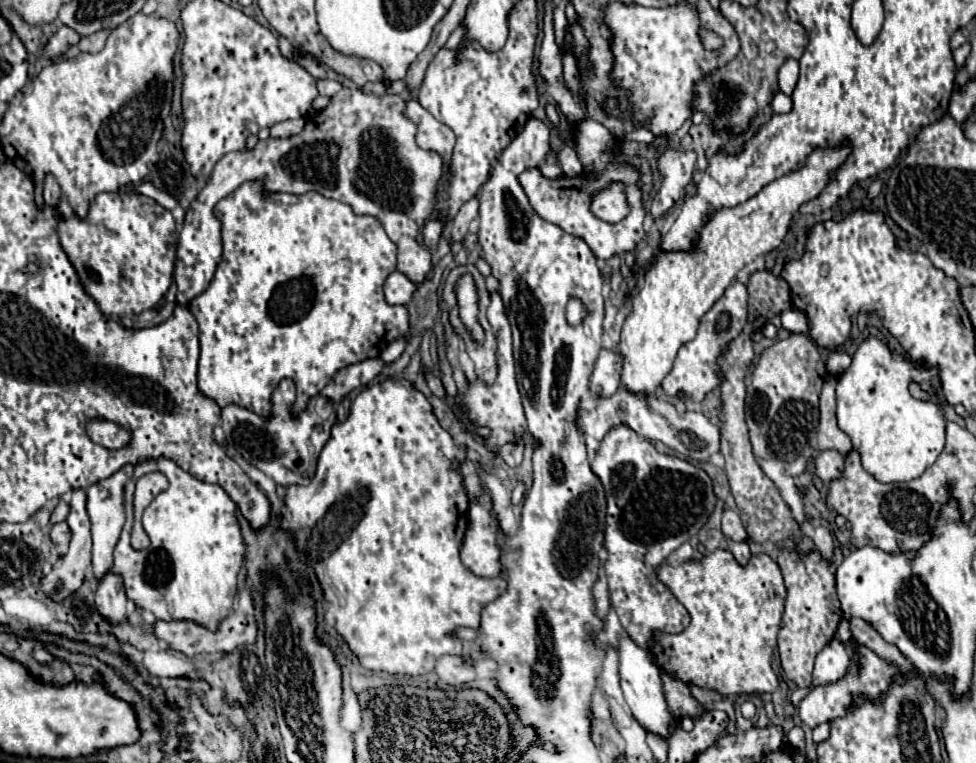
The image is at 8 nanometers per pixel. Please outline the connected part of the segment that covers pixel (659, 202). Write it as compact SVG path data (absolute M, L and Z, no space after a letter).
M665 148L659 158L659 170L663 174L663 184L655 196L655 218L663 216L673 204L683 198L685 186L691 182L695 166L695 152L679 152Z

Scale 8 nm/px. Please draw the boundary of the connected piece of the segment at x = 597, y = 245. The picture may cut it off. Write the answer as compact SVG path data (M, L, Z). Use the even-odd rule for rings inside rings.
M611 160L611 164L607 164L607 168L601 174L589 174L583 172L583 176L577 178L545 178L537 168L527 168L525 172L521 172L517 176L519 184L523 186L533 210L547 222L557 224L561 230L565 230L567 234L573 234L581 240L585 240L585 244L591 248L591 252L597 258L611 258L615 254L621 252L631 252L635 250L635 246L645 238L645 230L643 230L643 218L645 218L645 210L643 210L643 202L641 202L641 180L639 180L639 170L629 164L629 162L617 162ZM619 180L625 184L627 188L627 200L631 204L631 212L627 218L623 218L617 224L607 224L603 220L599 220L597 216L591 214L589 210L589 196L597 190L601 190L603 186L607 186L609 182Z

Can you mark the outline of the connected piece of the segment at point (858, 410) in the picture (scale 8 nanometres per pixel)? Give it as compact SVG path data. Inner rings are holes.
M867 338L845 374L837 378L837 422L839 428L849 434L853 448L861 454L863 468L875 476L879 482L907 482L921 476L943 452L945 446L945 418L939 408L937 398L931 402L915 400L909 394L909 382L915 380L923 386L923 390L931 392L939 390L939 378L935 370L927 370L917 362L911 362L899 354L893 354L885 344L877 338Z

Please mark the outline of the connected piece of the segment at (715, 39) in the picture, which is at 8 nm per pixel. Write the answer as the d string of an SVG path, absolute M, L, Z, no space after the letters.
M699 28L699 38L703 40L703 48L707 48L707 50L719 50L719 36L715 32Z

